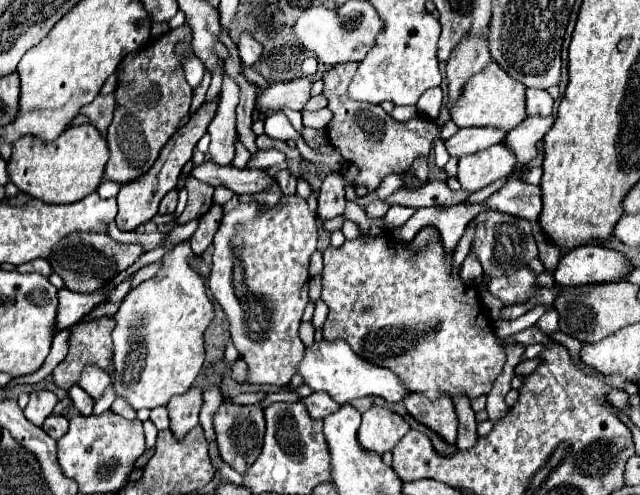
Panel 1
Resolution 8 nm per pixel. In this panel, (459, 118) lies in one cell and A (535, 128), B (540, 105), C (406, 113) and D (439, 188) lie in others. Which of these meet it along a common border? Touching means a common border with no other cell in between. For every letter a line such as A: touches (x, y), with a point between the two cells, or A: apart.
A: touches (518, 126)
B: touches (525, 102)
C: apart
D: apart

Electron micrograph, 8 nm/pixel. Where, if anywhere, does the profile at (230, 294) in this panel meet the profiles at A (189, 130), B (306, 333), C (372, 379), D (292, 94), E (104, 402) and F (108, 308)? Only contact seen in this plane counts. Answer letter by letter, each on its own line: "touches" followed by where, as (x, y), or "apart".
A: apart
B: touches (299, 337)
C: touches (301, 360)
D: apart
E: apart
F: apart

